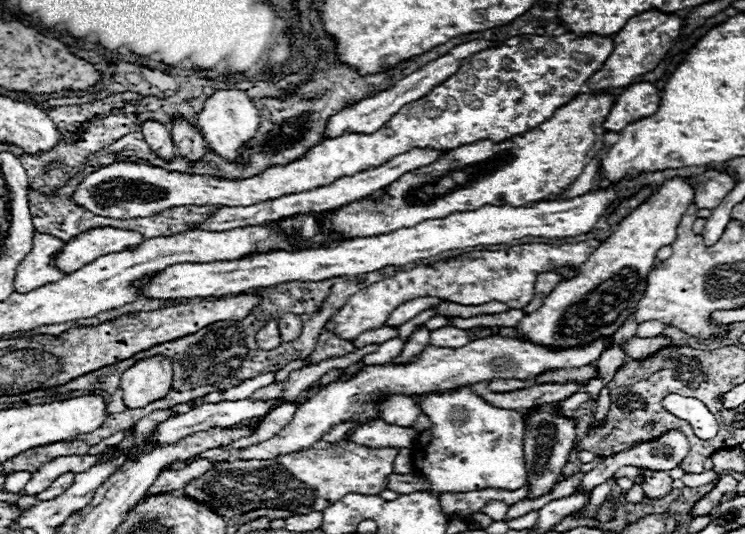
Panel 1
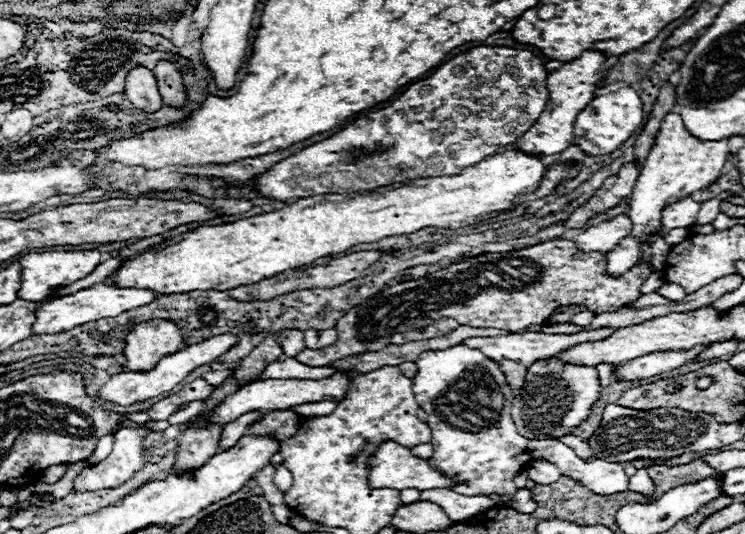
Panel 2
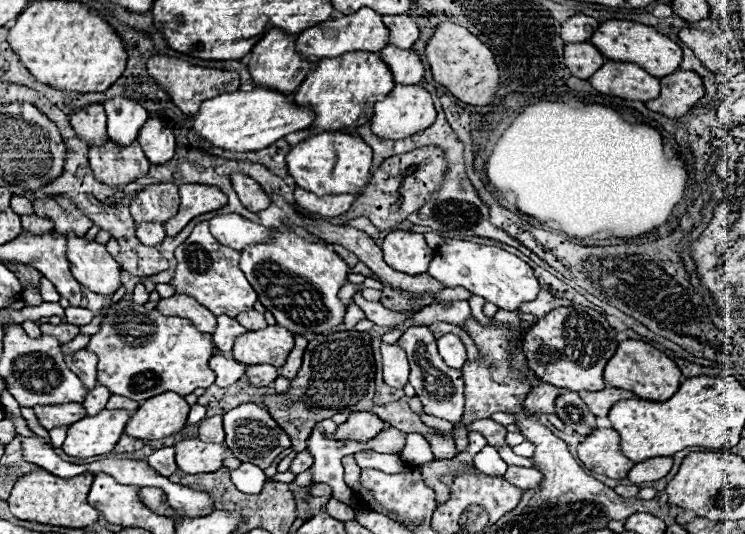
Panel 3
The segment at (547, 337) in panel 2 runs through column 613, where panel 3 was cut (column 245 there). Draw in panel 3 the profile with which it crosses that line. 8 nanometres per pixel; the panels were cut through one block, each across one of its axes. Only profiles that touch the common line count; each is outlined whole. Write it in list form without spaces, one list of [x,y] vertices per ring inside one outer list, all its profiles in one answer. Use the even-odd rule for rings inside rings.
[[[220,316],[218,318],[218,326],[216,326],[216,332],[212,334],[214,336],[214,344],[222,350],[222,352],[230,352],[236,338],[240,334],[244,334],[246,328],[240,326],[234,318],[228,318],[228,316]]]

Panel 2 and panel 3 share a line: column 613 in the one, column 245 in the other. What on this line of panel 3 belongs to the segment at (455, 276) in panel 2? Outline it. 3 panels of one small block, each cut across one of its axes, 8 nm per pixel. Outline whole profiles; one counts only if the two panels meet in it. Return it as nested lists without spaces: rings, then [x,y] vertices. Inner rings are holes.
[[[208,222],[198,224],[184,244],[176,248],[178,268],[168,284],[174,286],[174,294],[186,294],[196,298],[202,306],[206,306],[216,316],[238,316],[240,312],[248,312],[258,300],[256,290],[248,284],[244,272],[240,270],[240,252],[222,246],[208,230]]]

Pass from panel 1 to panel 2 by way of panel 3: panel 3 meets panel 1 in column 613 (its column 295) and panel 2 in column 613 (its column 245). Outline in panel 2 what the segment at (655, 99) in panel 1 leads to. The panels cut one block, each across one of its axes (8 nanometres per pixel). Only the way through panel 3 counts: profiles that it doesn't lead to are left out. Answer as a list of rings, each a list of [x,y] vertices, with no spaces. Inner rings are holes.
[[[624,86],[616,92],[590,100],[590,104],[578,114],[574,122],[574,144],[590,156],[604,156],[618,150],[622,142],[626,142],[642,126],[642,122],[642,100],[634,88]]]

